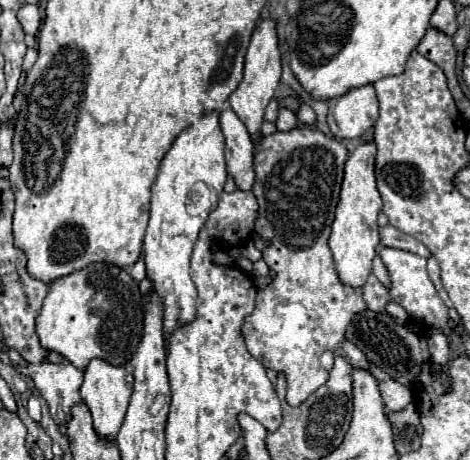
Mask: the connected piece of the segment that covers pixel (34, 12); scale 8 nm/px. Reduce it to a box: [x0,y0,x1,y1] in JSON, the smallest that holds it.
[17,5,41,35]

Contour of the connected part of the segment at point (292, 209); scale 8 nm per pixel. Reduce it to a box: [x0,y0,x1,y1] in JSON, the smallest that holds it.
[243,127,367,407]

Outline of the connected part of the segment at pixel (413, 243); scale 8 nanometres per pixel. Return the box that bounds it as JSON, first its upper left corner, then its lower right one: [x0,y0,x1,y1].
[381,225,431,259]

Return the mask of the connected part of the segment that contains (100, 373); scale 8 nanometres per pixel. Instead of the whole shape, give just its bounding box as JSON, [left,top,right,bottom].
[81,359,133,441]

